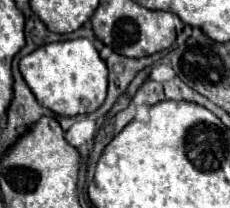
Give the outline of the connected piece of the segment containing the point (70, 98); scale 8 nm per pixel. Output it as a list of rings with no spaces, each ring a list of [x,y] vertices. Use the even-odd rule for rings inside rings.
[[[88,39],[58,41],[38,47],[36,51],[20,59],[20,71],[38,103],[60,117],[88,115],[96,111],[106,99],[108,67]]]

